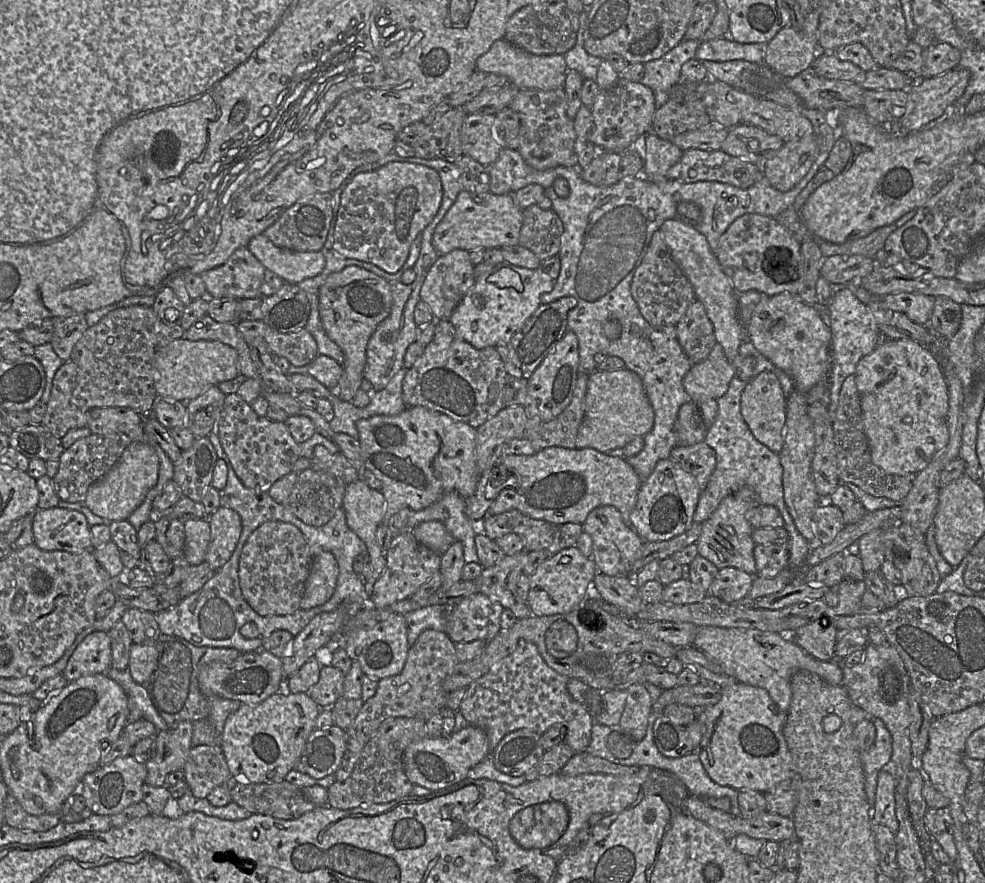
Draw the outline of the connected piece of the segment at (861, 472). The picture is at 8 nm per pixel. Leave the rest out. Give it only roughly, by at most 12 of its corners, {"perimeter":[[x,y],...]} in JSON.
{"perimeter":[[855,375],[832,427],[840,482],[901,503],[916,474],[872,462]]}

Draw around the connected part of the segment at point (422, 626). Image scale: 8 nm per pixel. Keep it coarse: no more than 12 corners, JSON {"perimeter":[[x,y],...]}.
{"perimeter":[[426,606],[404,615],[409,647],[426,629],[446,633],[454,606]]}

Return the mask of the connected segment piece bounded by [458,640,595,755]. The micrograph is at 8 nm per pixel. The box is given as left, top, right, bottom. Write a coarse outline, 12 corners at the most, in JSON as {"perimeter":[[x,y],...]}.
{"perimeter":[[534,643],[472,682],[458,711],[490,755],[555,724],[586,752],[594,716]]}

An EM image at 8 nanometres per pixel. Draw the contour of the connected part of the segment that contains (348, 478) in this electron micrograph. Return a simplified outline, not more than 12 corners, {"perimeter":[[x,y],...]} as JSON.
{"perimeter":[[316,445],[311,467],[340,478],[359,480],[342,452]]}

